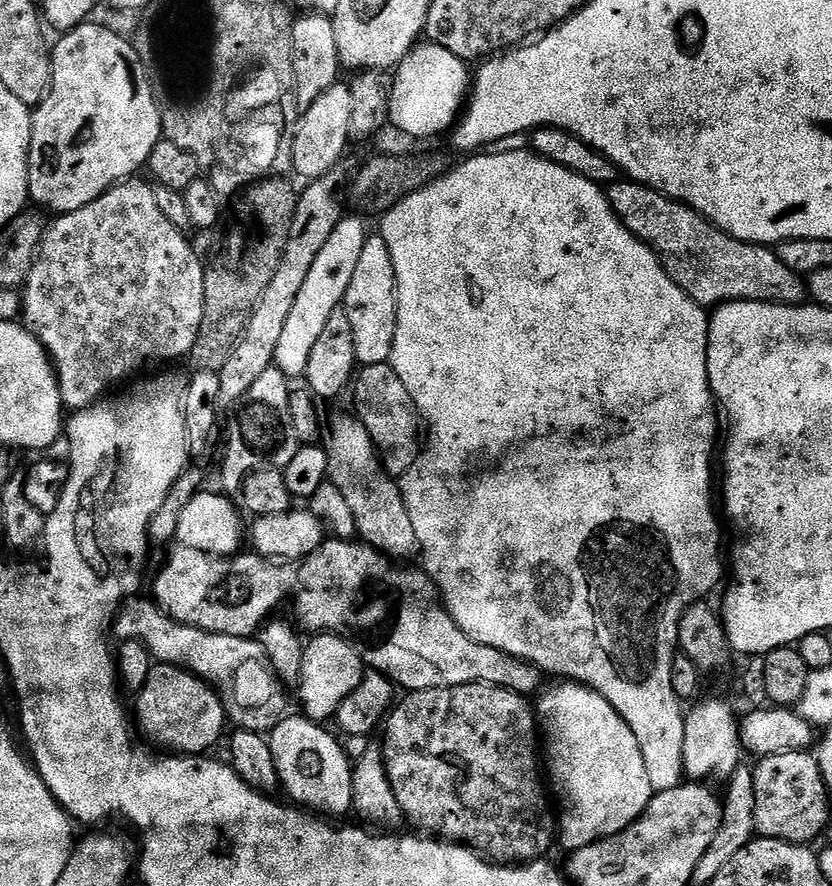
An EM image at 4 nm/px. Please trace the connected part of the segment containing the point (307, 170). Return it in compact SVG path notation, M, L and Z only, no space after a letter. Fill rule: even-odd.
M338 82L326 94L322 94L314 103L299 113L296 133L292 136L292 168L305 181L322 178L341 163L344 151L350 147L351 99L347 83Z

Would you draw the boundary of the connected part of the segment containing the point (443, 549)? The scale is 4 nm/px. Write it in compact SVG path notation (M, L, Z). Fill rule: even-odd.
M519 132L519 133L518 133L518 134L514 134L514 135L513 135L513 136L507 136L507 137L506 137L506 138L502 138L502 139L501 139L501 140L499 140L499 141L498 141L498 142L494 142L494 143L493 143L493 144L492 144L492 145L490 145L490 151L489 151L489 152L492 152L492 153L490 153L490 154L489 154L489 156L480 156L480 155L484 155L484 154L472 154L472 155L469 155L469 156L468 156L468 157L467 157L467 159L465 159L465 160L468 160L468 161L466 161L466 162L465 162L465 164L460 164L460 165L458 165L458 166L457 166L457 168L456 168L456 169L454 169L454 170L453 170L453 172L452 172L452 169L451 169L451 170L448 170L448 171L445 171L445 173L444 173L444 175L443 175L443 176L441 176L441 177L439 177L439 178L437 178L437 179L435 179L435 180L433 180L433 181L432 181L432 183L431 183L431 184L425 184L425 185L424 185L424 187L423 187L423 188L420 188L420 189L418 189L418 190L417 190L417 192L411 192L411 193L410 193L410 194L409 194L409 195L408 195L408 196L403 196L403 197L402 197L402 198L401 198L401 199L400 199L400 200L399 200L399 201L398 201L398 202L397 202L397 204L393 204L393 205L392 205L392 207L391 207L391 208L389 208L389 209L387 209L387 211L385 211L385 212L384 212L384 213L383 213L383 215L381 215L381 216L384 216L384 217L382 217L382 218L381 218L381 220L380 220L380 228L378 228L378 234L379 234L379 235L380 235L380 236L381 236L381 238L382 238L382 239L383 239L383 240L384 240L384 241L385 241L385 242L386 242L386 246L390 246L390 258L394 258L394 270L395 270L395 271L396 271L396 293L397 293L397 294L398 294L398 330L394 330L394 350L393 350L393 351L392 351L392 359L391 359L391 361L390 361L390 363L391 363L391 366L392 366L392 369L393 369L393 370L394 370L394 374L398 374L398 378L402 378L402 382L403 382L403 384L404 384L404 385L406 385L406 390L410 390L410 398L414 398L414 402L415 402L415 403L416 403L416 408L417 408L417 409L418 409L418 411L420 411L420 414L421 414L421 417L422 417L422 420L423 420L423 423L424 423L424 424L425 424L425 425L426 425L426 443L425 443L425 444L424 444L424 445L423 445L423 448L422 448L422 451L421 451L421 454L420 454L420 456L419 456L419 458L418 458L418 459L416 459L416 461L415 461L415 462L414 462L414 466L413 466L413 467L412 467L412 469L411 469L411 470L410 470L410 471L409 471L409 472L408 472L408 475L407 475L407 476L405 476L405 477L403 477L403 480L402 480L402 491L403 491L403 493L404 493L404 501L405 501L405 502L406 502L406 510L410 510L410 522L414 522L414 534L415 534L415 535L416 535L416 546L417 546L417 549L418 549L418 556L421 556L421 558L422 558L422 559L424 559L424 565L422 565L422 568L423 568L423 571L424 571L424 572L425 572L425 573L426 573L426 575L427 575L427 577L428 577L428 579L429 579L429 581L431 581L431 583L432 583L432 584L433 584L433 585L434 585L434 588L435 588L435 591L436 591L436 592L437 592L437 593L439 593L439 595L440 595L440 596L441 596L441 597L442 597L442 603L443 603L443 605L444 605L444 607L445 607L445 608L447 608L447 609L448 609L448 612L449 612L449 613L450 613L450 614L451 614L451 616L452 616L452 617L453 617L453 618L454 618L454 622L455 622L455 623L456 623L456 624L457 624L457 626L458 626L458 627L460 627L460 629L461 629L461 630L463 630L463 632L464 632L464 633L465 633L465 634L466 634L466 635L468 635L468 637L470 637L470 638L471 638L471 639L472 639L472 640L473 640L473 641L474 641L474 642L478 642L478 643L479 643L479 644L481 644L481 645L482 645L482 646L492 646L492 647L494 647L494 648L497 648L497 649L498 649L498 650L502 650L502 651L503 651L503 652L505 652L505 653L506 653L506 654L510 654L510 655L511 655L511 656L513 656L513 657L514 657L514 658L518 658L518 659L519 659L519 660L524 660L524 661L526 661L526 663L527 663L527 664L535 664L535 665L536 665L536 667L537 667L537 668L539 668L539 669L540 669L540 670L541 670L541 671L542 671L542 672L543 672L543 673L546 673L546 674L548 674L548 672L553 672L553 674L554 674L554 675L556 675L556 678L563 678L563 679L564 679L564 680L565 680L565 681L568 681L568 682L575 682L575 683L578 683L578 684L582 684L582 685L584 685L584 687L585 687L585 688L592 688L592 689L593 689L593 690L594 690L594 691L596 691L596 692L600 692L600 693L601 693L601 694L602 694L602 698L606 698L606 702L610 702L610 706L614 706L614 710L618 710L618 714L619 714L619 715L620 715L620 717L621 717L621 718L623 718L623 719L624 719L624 720L625 720L625 722L626 722L626 723L627 723L627 724L628 724L628 725L629 725L629 726L630 726L630 730L634 730L634 738L638 738L638 746L639 746L639 747L640 747L640 749L641 749L641 750L642 750L642 762L646 762L646 774L650 774L650 786L651 786L651 787L652 787L652 791L653 791L653 793L657 793L657 792L665 792L665 791L666 791L666 790L670 790L670 789L671 789L671 788L676 788L676 787L677 787L677 786L679 786L679 784L680 784L680 783L681 783L681 782L682 782L682 781L683 781L683 780L684 780L684 779L685 779L685 775L684 775L684 767L683 767L683 766L682 766L682 738L683 738L683 737L684 737L684 718L685 718L685 713L684 713L684 712L683 712L683 711L682 711L682 701L680 701L680 700L679 700L679 699L678 699L678 698L677 698L677 696L676 696L676 695L675 695L675 694L674 694L674 686L673 686L673 685L672 685L672 679L671 679L671 678L670 678L670 666L671 666L671 665L672 665L672 659L673 659L673 658L674 658L674 657L675 657L675 656L676 656L676 655L678 655L678 645L677 645L677 642L676 642L676 639L677 639L677 638L678 638L678 626L679 626L679 625L680 625L680 619L681 619L681 618L682 618L682 614L683 614L683 613L684 613L684 612L685 612L685 611L686 611L686 609L688 609L688 607L690 607L690 606L691 606L691 604L695 604L695 603L697 603L697 602L700 602L700 601L703 601L703 600L704 600L704 599L705 599L705 597L707 597L707 596L704 596L704 595L706 595L706 594L707 594L707 592L712 592L712 591L714 591L714 590L715 590L715 588L716 588L716 583L718 583L718 582L719 582L719 580L720 580L720 524L719 524L719 522L718 522L718 521L716 521L716 508L715 508L715 506L714 506L714 505L712 505L712 447L714 447L714 446L715 446L715 444L716 444L716 412L717 412L717 416L718 416L718 401L717 401L717 399L716 399L716 397L715 397L715 396L713 396L713 394L712 394L712 387L711 387L711 386L710 386L710 382L709 382L709 381L708 381L708 322L709 322L709 319L710 319L710 316L709 316L709 313L708 313L708 312L707 312L707 311L706 311L706 310L705 310L705 309L704 309L704 307L703 307L703 306L701 306L701 305L700 305L700 304L699 304L699 303L698 303L698 302L694 302L694 298L690 298L690 297L689 297L689 296L688 296L688 295L686 295L686 293L684 293L684 291L683 291L683 290L681 290L681 288L680 288L680 287L678 287L678 286L677 286L677 284L675 284L675 283L674 283L674 281L672 281L672 279L671 279L671 278L670 278L670 274L666 274L666 270L665 270L665 269L664 269L664 268L663 268L663 266L661 266L661 264L660 264L660 260L659 260L659 259L658 259L658 258L657 258L657 256L655 256L655 255L654 255L654 253L653 253L653 252L651 252L651 251L650 251L650 249L648 249L648 248L647 248L647 247L646 247L646 246L645 246L645 244L643 244L643 242L642 242L642 241L641 241L641 240L639 240L639 239L638 239L638 238L637 238L637 237L636 237L636 236L635 236L635 235L634 235L634 234L630 234L630 230L626 230L626 226L625 226L625 225L624 225L624 224L623 224L623 223L622 223L622 221L621 221L621 220L619 220L619 218L618 218L618 217L616 217L616 215L615 215L615 214L613 214L613 213L612 213L612 207L611 207L611 206L610 206L610 202L609 202L609 201L608 201L608 193L607 193L607 191L605 191L605 189L604 189L604 188L603 188L603 187L601 187L601 185L598 185L598 184L595 184L595 183L594 183L594 182L590 182L590 178L582 178L582 174L574 174L574 173L573 173L573 172L571 172L571 171L570 171L570 170L566 170L566 166L558 166L558 165L557 165L557 164L555 164L555 163L554 163L554 162L550 162L550 161L549 161L549 160L547 160L547 159L546 159L546 158L542 158L542 157L541 157L541 156L538 156L538 155L536 155L536 153L535 153L535 152L533 152L533 151L531 151L531 150L525 150L525 152L520 152L520 151L522 151L522 150L523 150L523 148L525 148L525 149L527 149L527 148L528 148L528 147L529 147L529 144L530 144L530 140L529 140L529 137L528 137L528 136L527 136L527 135L525 135L525 133L523 133L523 132Z

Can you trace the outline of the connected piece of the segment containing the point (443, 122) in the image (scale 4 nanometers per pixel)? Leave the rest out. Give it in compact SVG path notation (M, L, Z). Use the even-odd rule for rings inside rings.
M431 42L417 43L401 64L396 65L392 76L392 93L388 118L391 127L417 136L424 140L427 136L440 136L455 125L466 97L470 92L470 68L450 50Z

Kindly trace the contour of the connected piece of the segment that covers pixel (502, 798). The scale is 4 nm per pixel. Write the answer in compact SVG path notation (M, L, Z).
M467 684L466 686L454 686L453 688L431 688L430 690L422 690L421 692L408 692L405 697L405 700L402 701L401 704L399 701L399 703L397 703L395 707L391 709L390 715L386 720L386 727L383 729L383 732L385 731L384 740L382 739L382 747L384 749L384 765L388 771L390 786L394 786L394 798L398 798L398 806L402 806L402 810L404 811L405 821L407 821L409 825L412 823L413 826L416 827L413 829L419 830L421 833L431 834L433 837L443 838L448 842L455 842L465 845L471 848L473 852L487 858L489 861L495 862L500 866L520 866L525 862L531 862L537 858L543 857L545 855L544 851L546 851L547 848L551 846L551 844L554 844L554 841L557 839L558 820L554 815L554 812L552 816L552 808L550 805L548 805L549 793L546 791L546 780L542 775L541 757L540 760L538 757L536 757L536 744L538 748L538 717L534 711L533 705L529 703L525 697L518 695L517 692L511 692L505 688L490 686L489 684Z

